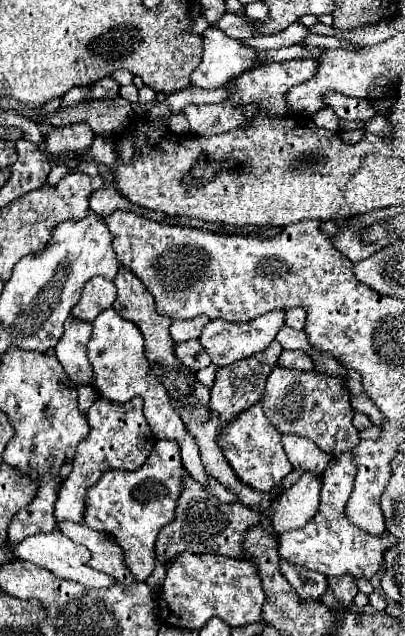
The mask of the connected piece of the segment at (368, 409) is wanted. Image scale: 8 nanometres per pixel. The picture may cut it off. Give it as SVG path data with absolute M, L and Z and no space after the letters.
M348 371L350 375L350 391L352 391L352 407L356 411L362 411L364 415L370 417L370 421L374 425L380 425L382 423L382 413L368 401L364 389L362 389L362 383L360 383L360 377L356 375L356 371Z

